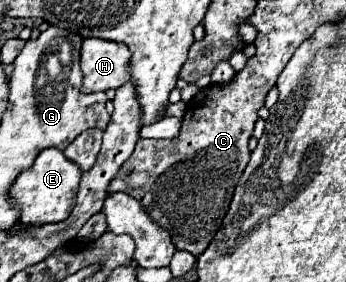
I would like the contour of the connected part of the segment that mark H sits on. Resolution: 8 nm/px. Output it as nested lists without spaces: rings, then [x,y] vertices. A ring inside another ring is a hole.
[[[84,39],[80,49],[80,69],[84,75],[80,91],[96,93],[118,89],[130,79],[130,73],[126,73],[126,61],[130,61],[130,49],[126,49],[126,45],[102,39]]]

